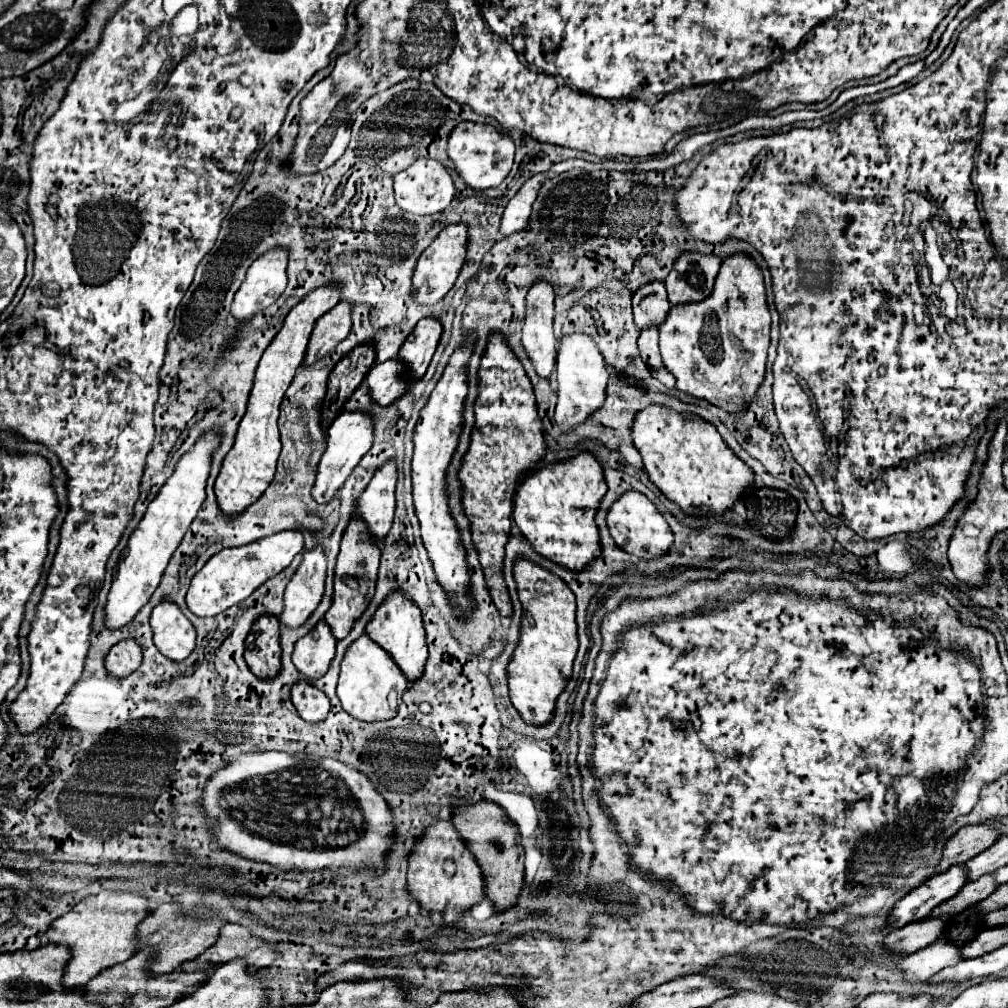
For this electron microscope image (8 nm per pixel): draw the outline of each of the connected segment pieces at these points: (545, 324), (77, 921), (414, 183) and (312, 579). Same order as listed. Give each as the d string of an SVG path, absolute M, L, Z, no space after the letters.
M539 281L527 293L527 317L521 333L521 345L527 351L539 377L549 379L557 359L557 339L553 335L553 289Z
M101 891L99 895L85 897L69 913L55 919L47 931L49 943L63 945L71 951L71 957L65 965L63 987L81 989L89 979L99 975L103 969L109 969L117 963L127 961L135 955L135 935L137 925L147 917L147 899L139 893L129 891Z
M417 159L411 167L397 173L393 181L395 181L395 199L399 207L407 213L433 215L439 211L439 207L447 209L455 197L455 185L447 167L435 159Z
M321 547L305 553L303 563L285 589L285 607L279 615L279 621L283 625L297 629L319 607L325 593L325 565L327 557Z

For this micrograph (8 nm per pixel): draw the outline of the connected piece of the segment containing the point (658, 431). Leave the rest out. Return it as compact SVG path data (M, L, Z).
M651 405L635 417L631 435L649 479L669 501L677 503L683 513L701 509L713 515L725 515L735 501L755 489L753 471L725 445L717 429L699 417L691 419L691 415Z

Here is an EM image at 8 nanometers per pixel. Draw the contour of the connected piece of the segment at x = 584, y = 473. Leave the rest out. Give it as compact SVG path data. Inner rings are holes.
M581 453L555 465L541 465L519 483L513 521L539 555L569 571L583 571L591 561L601 557L595 513L605 493L603 467L591 453Z

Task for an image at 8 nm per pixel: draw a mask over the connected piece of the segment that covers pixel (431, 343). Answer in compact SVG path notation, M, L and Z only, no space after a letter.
M427 317L415 325L411 335L403 343L399 357L409 365L411 381L417 381L425 375L441 335L443 335L441 321L435 317Z

